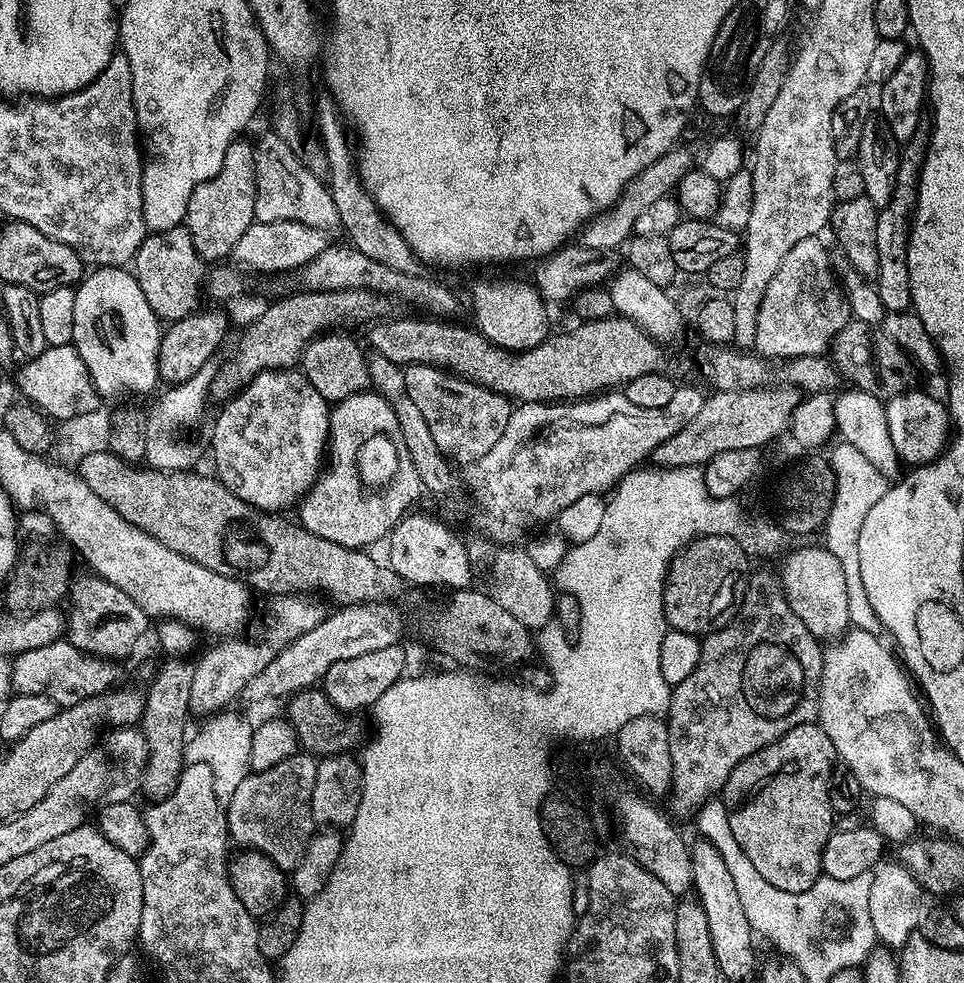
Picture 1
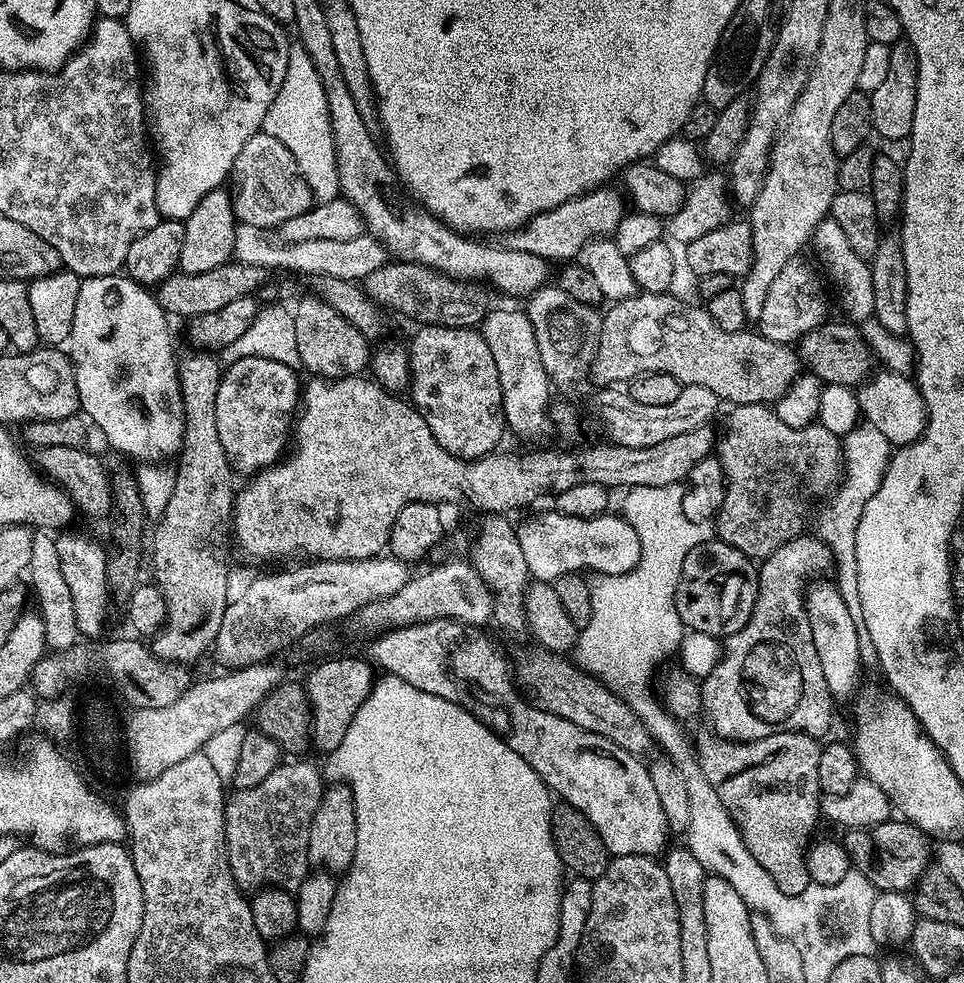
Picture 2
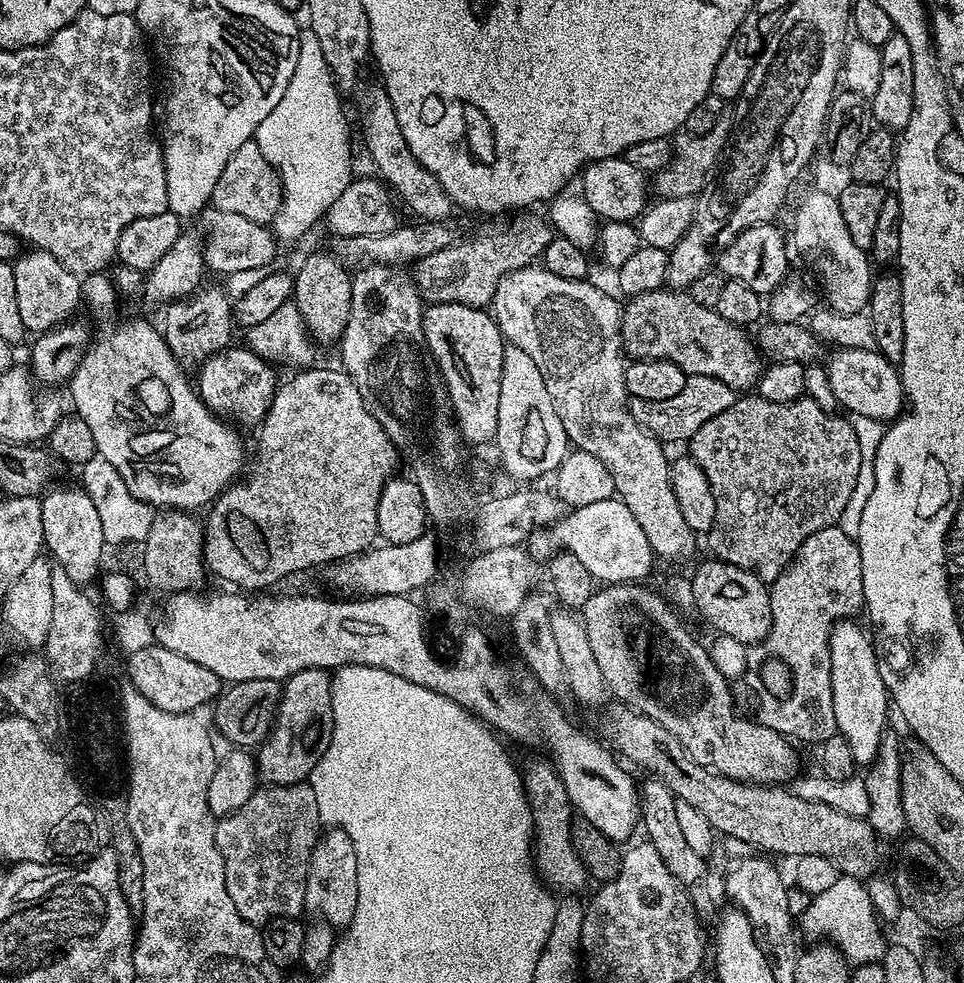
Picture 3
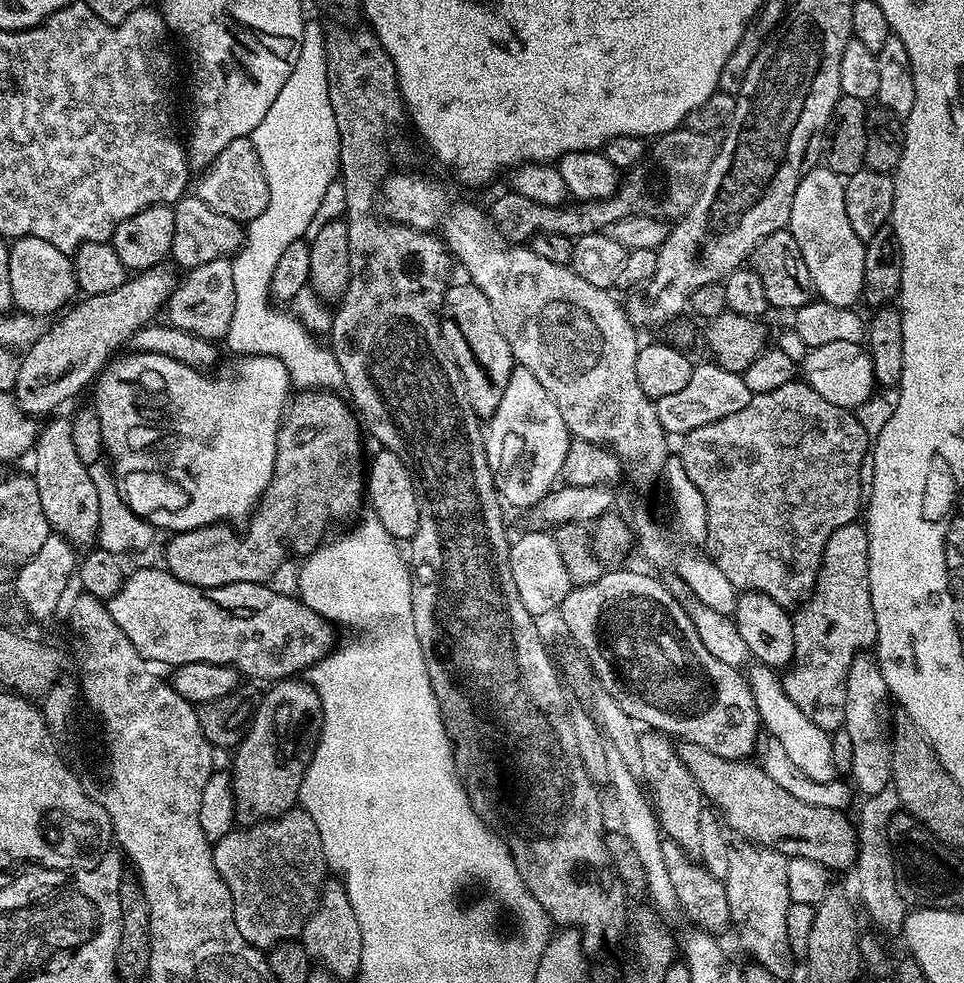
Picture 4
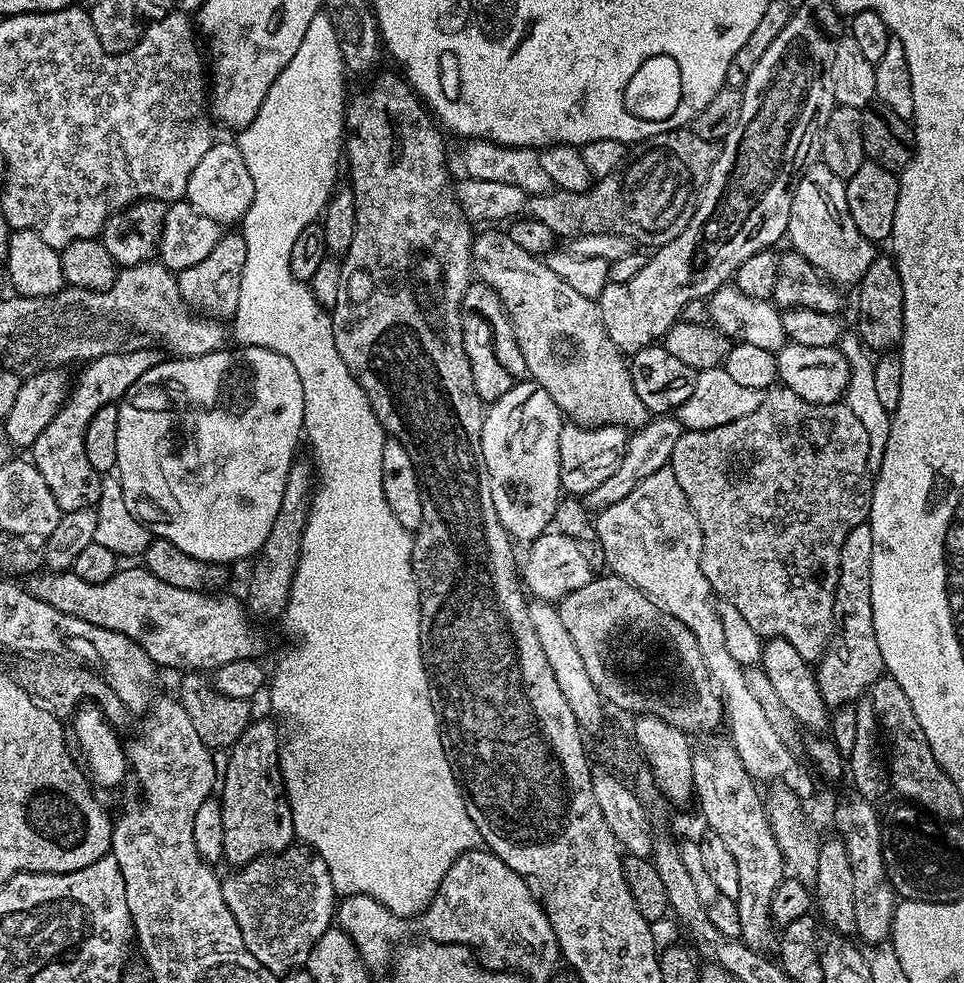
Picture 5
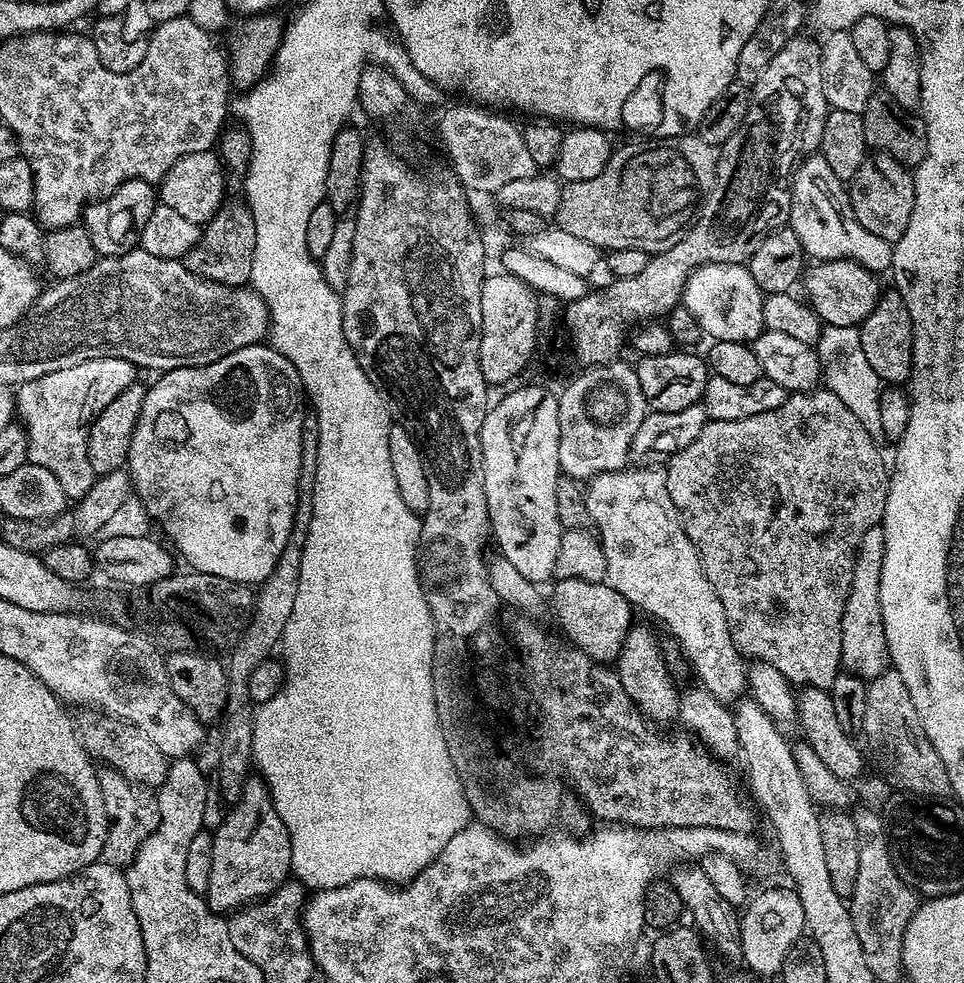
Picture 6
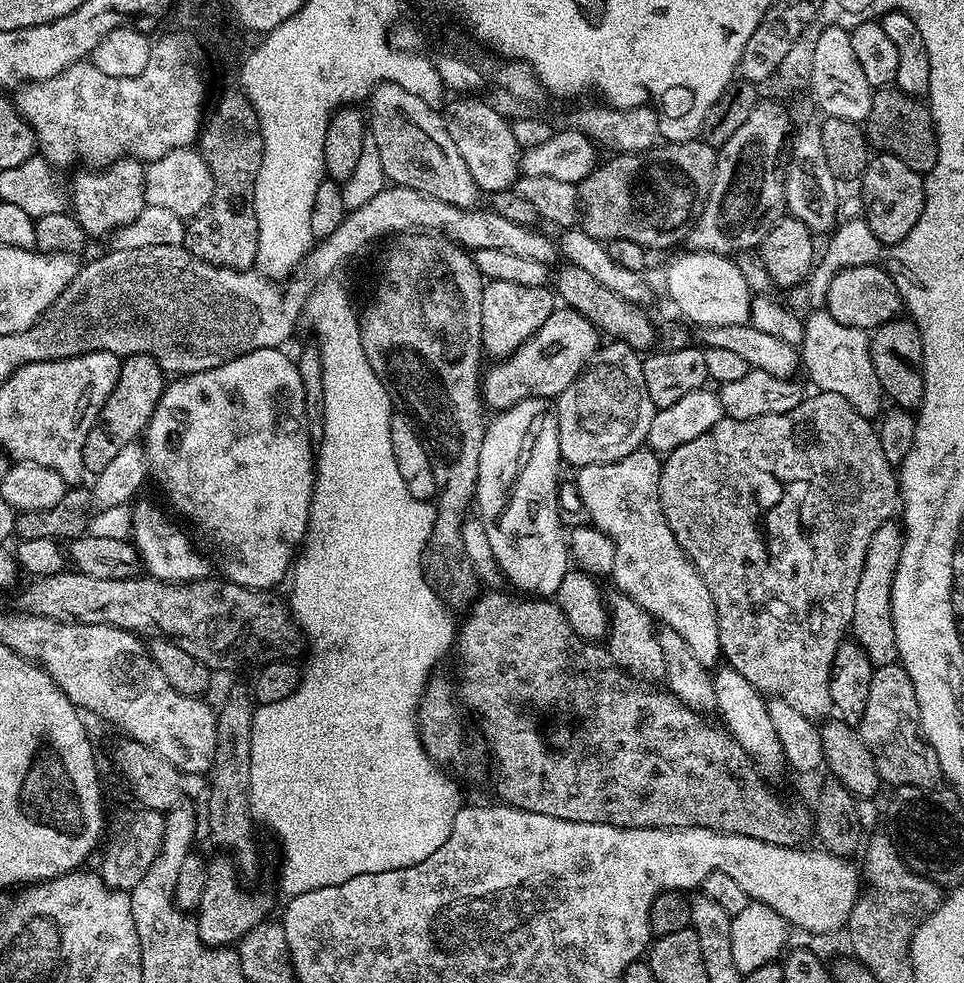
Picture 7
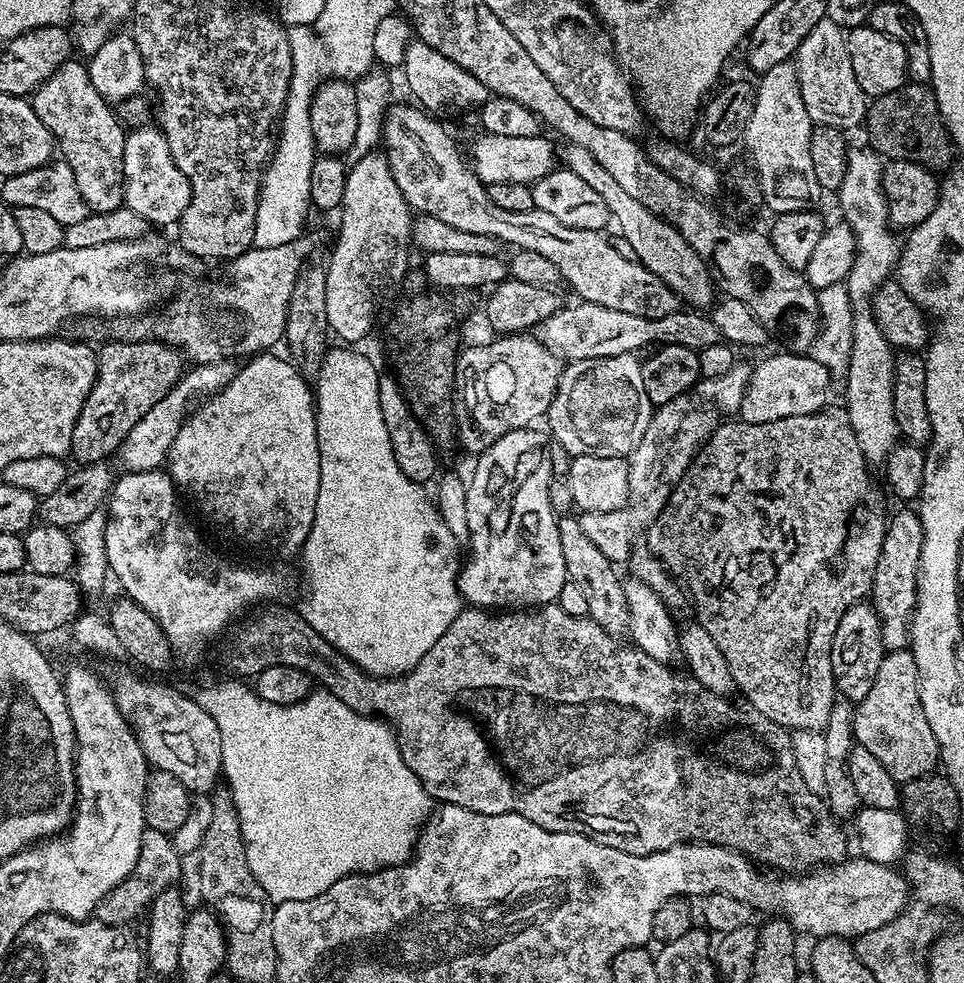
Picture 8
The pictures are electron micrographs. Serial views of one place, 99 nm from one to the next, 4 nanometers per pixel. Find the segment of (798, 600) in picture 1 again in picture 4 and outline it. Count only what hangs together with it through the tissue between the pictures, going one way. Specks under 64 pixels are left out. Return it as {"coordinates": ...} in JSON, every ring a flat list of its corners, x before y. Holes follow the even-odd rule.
{"coordinates":[[868,654,857,655,856,659,852,661,850,670,848,671,848,677,846,678,846,718,844,719,844,728,850,734,850,742,854,742,854,766,850,773,851,783,854,785,855,791,862,792,865,797,878,794,879,791,883,790,886,787,889,787,892,783,892,726,893,721,890,719,890,712,888,716,888,704,890,705,890,697,888,695,888,687,886,682,882,678,880,673,880,666,876,663,875,659]]}

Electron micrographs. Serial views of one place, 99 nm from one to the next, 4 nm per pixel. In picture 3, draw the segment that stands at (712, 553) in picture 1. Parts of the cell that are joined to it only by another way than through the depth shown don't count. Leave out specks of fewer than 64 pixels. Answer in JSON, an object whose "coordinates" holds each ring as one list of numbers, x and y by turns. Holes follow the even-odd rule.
{"coordinates":[[708,558,705,564,700,564,696,568,696,573,691,573,694,602,696,612,704,615,714,627,717,628,720,636,729,636,737,639,738,642,751,646,759,644,766,638,766,634,772,625,772,615,770,614,770,598,768,597,769,585,752,573,750,570,742,570,733,564,727,564,715,558]]}

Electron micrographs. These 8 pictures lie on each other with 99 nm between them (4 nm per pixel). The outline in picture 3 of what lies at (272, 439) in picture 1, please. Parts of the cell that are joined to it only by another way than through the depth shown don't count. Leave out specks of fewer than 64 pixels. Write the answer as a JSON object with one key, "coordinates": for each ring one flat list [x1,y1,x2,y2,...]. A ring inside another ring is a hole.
{"coordinates":[[229,346,204,361,199,369,199,372,201,371,200,384,198,380,200,399,211,412,223,414,237,425,254,424,256,426,271,410,272,399,278,387,275,372,277,369,247,346,236,347]]}

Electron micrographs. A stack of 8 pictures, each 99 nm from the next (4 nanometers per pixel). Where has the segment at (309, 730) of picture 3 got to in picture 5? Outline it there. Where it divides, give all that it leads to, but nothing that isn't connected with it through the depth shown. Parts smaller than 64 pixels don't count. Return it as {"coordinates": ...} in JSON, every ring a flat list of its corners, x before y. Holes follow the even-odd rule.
{"coordinates":[[253,719,248,728,236,739,227,753,228,765,222,768,222,788,224,796,220,800,222,810,222,830,226,830,224,839,224,860,232,866,243,866,259,856,267,856,293,847,292,811,288,805,288,795,284,792,284,775,280,769,282,736,268,720]]}

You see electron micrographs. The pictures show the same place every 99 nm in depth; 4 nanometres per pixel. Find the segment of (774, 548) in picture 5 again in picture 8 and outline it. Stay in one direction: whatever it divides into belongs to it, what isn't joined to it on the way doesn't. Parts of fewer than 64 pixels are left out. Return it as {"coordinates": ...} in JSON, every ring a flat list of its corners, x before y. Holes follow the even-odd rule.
{"coordinates":[[825,406,814,414,798,414,794,418,778,422,721,423,700,445,700,451,692,460,692,464,668,495,664,509,656,516,656,521,646,529,647,551,655,556,673,577,678,578,691,603,692,600,696,603,695,619,710,634,710,638,718,642,718,650,722,650,722,658,726,658,732,681,738,692,740,688,741,694,745,696,743,699,754,710,766,714,766,718,770,718,775,724,797,732,823,732,826,722,830,722,830,710,838,696,830,666,832,635,834,630,838,630,838,622,842,622,842,614,846,614,850,606,861,603,871,593,874,570,878,570,880,553,879,547,876,546,856,548,856,540,864,540,868,536,868,523,878,523,880,516,874,509,864,505,864,492,872,488,872,480,868,477,870,465,862,454,862,446,858,446,858,438,850,426,848,413,843,407,832,407]]}

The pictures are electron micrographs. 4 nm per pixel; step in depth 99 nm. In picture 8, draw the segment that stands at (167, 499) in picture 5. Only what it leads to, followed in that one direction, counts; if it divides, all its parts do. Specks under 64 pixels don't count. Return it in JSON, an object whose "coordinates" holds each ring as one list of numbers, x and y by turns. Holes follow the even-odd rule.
{"coordinates":[[257,354,247,361,248,364,237,367,236,377,225,388,207,397,189,415,178,430,178,438,174,438,174,446,166,461,166,471,176,483,177,489,189,492,196,499,196,504,216,524,232,524,232,532,236,536,245,536,248,540,280,540,284,552,292,556,301,551,314,526,314,510,318,502,318,482,320,481,320,451,318,450,318,434,316,433,316,401,313,389,306,377,296,369,291,359,283,355]]}

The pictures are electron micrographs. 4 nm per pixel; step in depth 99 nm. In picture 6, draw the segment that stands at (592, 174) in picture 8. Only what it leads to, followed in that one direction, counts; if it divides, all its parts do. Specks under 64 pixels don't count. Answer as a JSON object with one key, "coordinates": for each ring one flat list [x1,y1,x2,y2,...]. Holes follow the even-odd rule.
{"coordinates":[[704,264,688,276,681,305,694,316,709,339,747,343,756,340,764,331,763,299,764,294,754,282,747,265]]}

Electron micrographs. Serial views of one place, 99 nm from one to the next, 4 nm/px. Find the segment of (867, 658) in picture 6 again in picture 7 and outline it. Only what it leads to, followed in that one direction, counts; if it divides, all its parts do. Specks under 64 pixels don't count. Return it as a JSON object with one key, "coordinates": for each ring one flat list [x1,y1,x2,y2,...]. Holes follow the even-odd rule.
{"coordinates":[[890,519,878,530,874,530,874,538,870,538,870,546,866,550,866,562,862,564,862,578,858,578,858,591,854,593,854,614,852,615,851,635,857,644,866,650,876,668,890,666,898,660,898,642,894,638,894,618,892,617,892,583,898,570,898,558,904,545,904,534,901,525]]}

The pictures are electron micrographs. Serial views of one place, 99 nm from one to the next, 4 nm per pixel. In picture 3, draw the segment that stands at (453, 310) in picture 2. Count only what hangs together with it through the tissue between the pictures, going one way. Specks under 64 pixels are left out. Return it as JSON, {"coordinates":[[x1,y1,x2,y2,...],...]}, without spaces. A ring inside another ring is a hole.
{"coordinates":[[532,216,529,220,516,220,505,228,492,228,481,234,477,240,457,242,446,250,438,250,415,261,414,283,420,292,420,299,428,304,461,304,471,308,487,309,492,303,498,282,506,274,523,268,533,267,543,257,546,246,550,246,554,229,547,219]]}

